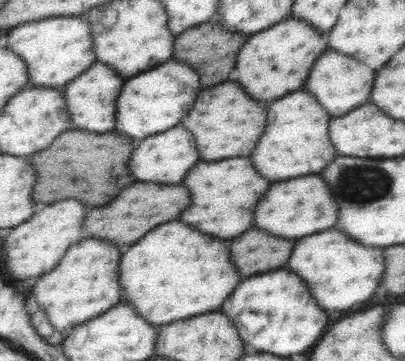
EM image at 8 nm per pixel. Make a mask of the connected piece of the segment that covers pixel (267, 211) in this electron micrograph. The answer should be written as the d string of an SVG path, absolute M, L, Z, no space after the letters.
M321 173L303 175L273 183L255 207L253 225L277 237L307 237L338 225L333 195L323 183Z

